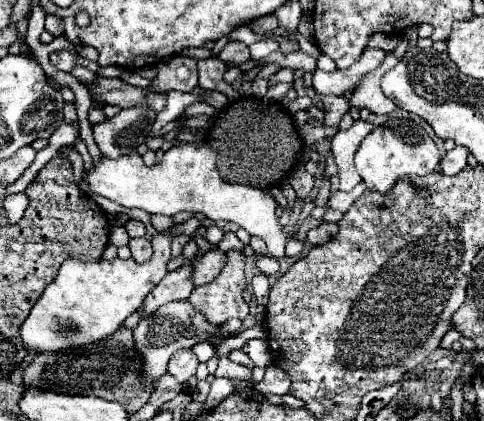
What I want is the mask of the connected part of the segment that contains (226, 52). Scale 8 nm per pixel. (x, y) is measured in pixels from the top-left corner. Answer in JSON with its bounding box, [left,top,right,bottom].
[218,42,250,64]

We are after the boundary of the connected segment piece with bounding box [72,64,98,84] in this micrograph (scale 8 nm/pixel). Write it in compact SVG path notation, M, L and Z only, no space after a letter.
M76 64L74 68L72 68L72 74L74 74L78 80L88 84L92 83L94 80L96 80L96 78L98 78L94 72L90 72L86 66L80 66L80 64Z

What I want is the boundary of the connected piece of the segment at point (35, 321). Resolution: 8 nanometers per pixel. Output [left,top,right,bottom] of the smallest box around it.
[20,218,200,354]

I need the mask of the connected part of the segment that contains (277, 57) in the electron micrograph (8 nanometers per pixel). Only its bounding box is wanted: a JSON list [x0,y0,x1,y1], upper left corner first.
[266,50,316,72]

